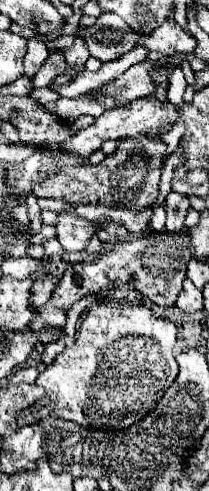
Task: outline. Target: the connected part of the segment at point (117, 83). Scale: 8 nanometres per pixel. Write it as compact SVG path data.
M142 62L130 66L124 74L104 84L104 94L114 98L120 106L134 102L136 98L144 98L152 94L152 82L148 82L148 70L152 66L160 66L160 62Z

